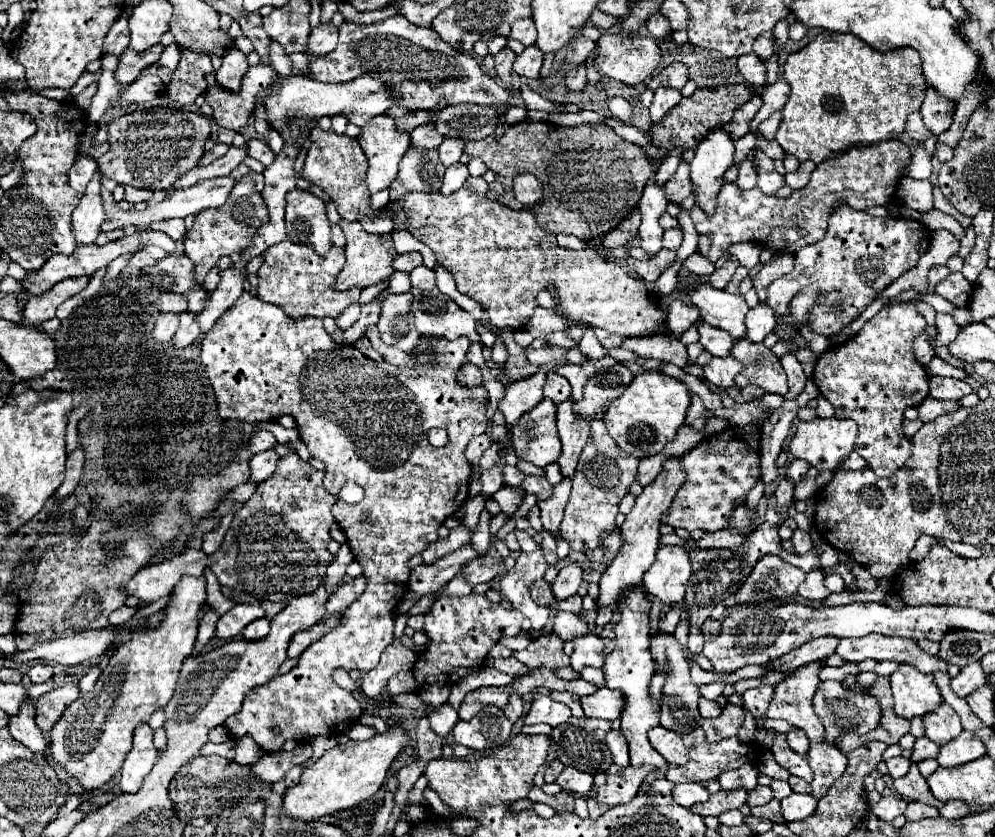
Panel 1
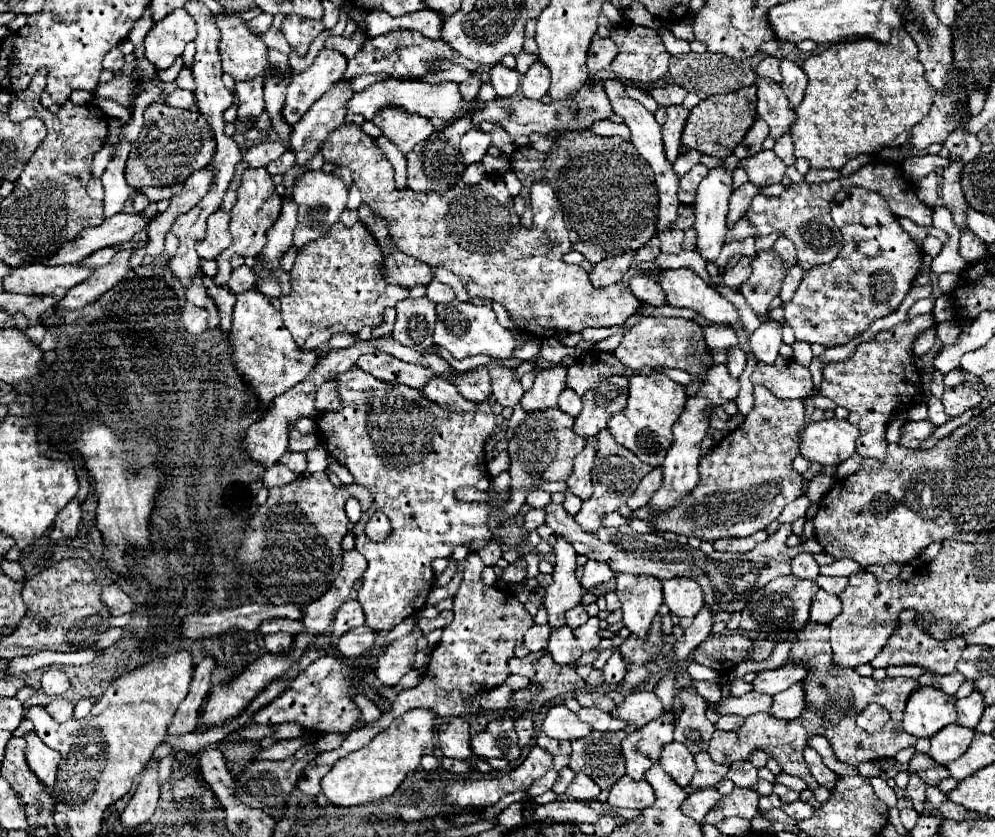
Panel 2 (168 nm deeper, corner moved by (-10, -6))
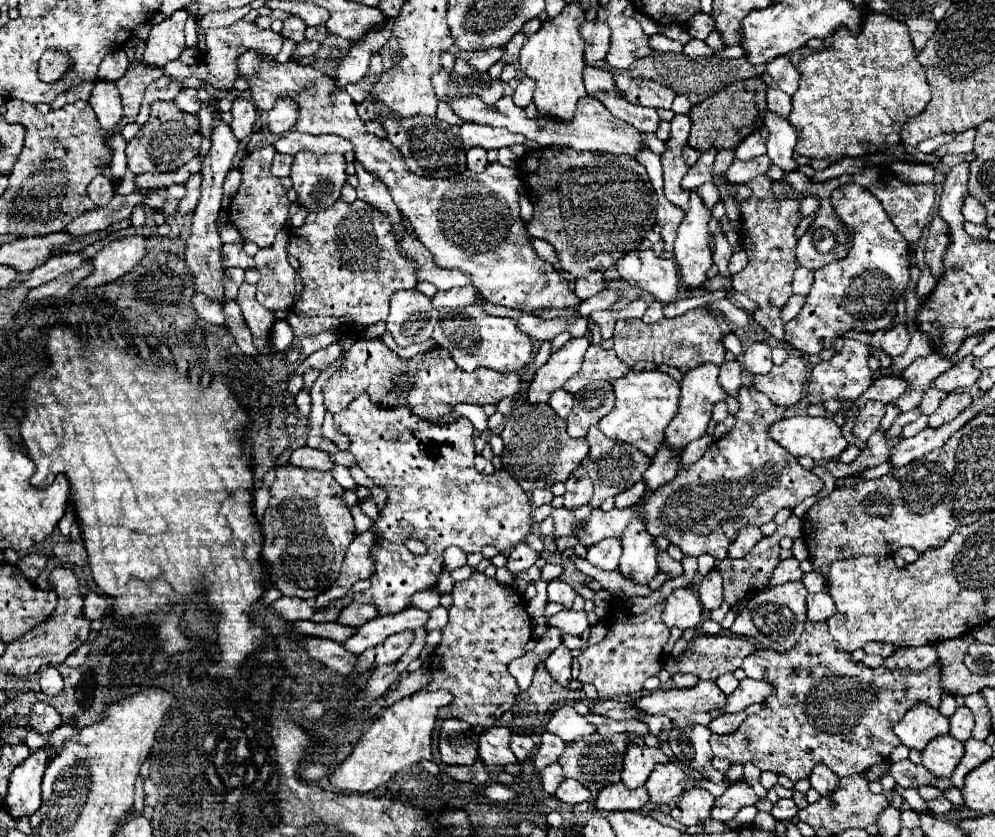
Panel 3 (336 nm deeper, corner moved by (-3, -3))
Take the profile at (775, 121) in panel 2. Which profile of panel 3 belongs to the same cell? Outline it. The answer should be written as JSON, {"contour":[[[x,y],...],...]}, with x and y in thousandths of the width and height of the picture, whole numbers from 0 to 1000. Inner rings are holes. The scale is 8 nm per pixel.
{"contour":[[[777,134],[769,136],[769,151],[775,158],[771,167],[775,194],[781,196],[787,205],[801,203],[803,196],[797,191],[797,182],[801,172],[801,155],[791,143],[777,139]]]}

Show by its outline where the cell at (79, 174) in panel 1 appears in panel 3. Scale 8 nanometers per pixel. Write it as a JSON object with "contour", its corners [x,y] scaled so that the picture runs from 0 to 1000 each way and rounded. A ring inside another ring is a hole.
{"contour":[[[102,208],[102,210],[95,210],[95,213],[91,215],[91,220],[87,222],[87,229],[89,229],[89,237],[91,237],[97,246],[108,246],[110,239],[112,239],[112,234],[116,232],[112,215],[110,215],[108,210],[104,210],[104,208]]]}

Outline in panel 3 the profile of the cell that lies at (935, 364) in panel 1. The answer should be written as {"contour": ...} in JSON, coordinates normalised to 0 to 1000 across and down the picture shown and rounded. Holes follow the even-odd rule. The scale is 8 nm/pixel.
{"contour":[[[936,421],[934,425],[922,428],[910,444],[906,447],[906,454],[912,456],[912,468],[897,478],[897,483],[906,492],[920,490],[928,476],[928,471],[936,464],[938,454],[946,449],[950,442],[956,440],[956,428],[948,428],[942,421]]]}

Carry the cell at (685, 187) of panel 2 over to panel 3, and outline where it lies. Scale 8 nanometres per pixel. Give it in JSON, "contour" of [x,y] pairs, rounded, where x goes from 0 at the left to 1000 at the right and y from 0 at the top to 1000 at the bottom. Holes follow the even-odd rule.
{"contour":[[[719,177],[707,182],[705,189],[692,201],[692,205],[688,208],[688,213],[684,217],[688,227],[698,227],[698,225],[703,225],[705,220],[709,220],[709,217],[713,217],[717,213],[717,191],[719,191],[719,184],[721,184]]]}

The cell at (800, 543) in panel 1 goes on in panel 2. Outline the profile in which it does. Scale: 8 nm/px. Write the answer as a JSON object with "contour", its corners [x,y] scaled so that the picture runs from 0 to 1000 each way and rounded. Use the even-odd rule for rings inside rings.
{"contour":[[[802,661],[796,668],[796,687],[804,689],[804,692],[820,692],[824,682],[824,675],[820,673],[816,661]]]}

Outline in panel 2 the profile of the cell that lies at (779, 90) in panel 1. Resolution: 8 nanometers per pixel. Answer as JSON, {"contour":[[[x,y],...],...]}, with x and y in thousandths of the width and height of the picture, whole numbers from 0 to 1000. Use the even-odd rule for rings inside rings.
{"contour":[[[792,70],[784,73],[784,85],[786,85],[786,106],[792,116],[794,128],[798,130],[806,121],[806,114],[808,114],[810,99],[812,99],[810,87]]]}

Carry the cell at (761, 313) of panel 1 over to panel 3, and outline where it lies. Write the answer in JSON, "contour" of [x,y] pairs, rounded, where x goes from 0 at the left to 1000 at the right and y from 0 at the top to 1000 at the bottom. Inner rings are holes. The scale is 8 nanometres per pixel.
{"contour":[[[757,409],[745,425],[745,435],[753,447],[769,447],[777,440],[775,416],[771,409]]]}

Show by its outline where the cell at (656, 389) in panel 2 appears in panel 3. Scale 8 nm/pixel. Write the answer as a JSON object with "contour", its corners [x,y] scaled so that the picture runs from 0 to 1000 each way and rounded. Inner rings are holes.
{"contour":[[[646,442],[646,444],[632,444],[630,449],[616,454],[614,461],[618,471],[618,485],[600,507],[602,514],[614,526],[630,528],[646,538],[650,545],[656,545],[668,521],[668,511],[680,495],[682,459],[672,447],[666,447],[662,442]]]}

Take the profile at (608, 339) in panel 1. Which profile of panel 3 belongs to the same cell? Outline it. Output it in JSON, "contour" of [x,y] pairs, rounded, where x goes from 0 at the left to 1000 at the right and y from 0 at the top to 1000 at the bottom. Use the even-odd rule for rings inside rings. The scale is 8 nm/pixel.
{"contour":[[[701,366],[696,370],[690,370],[688,375],[680,378],[680,380],[664,380],[662,385],[656,387],[648,387],[642,380],[630,380],[630,382],[622,382],[618,387],[618,421],[620,425],[636,437],[642,430],[650,430],[650,432],[658,432],[658,435],[672,435],[676,440],[680,440],[684,447],[705,437],[705,435],[727,435],[729,428],[729,413],[727,413],[727,397],[721,389],[719,375],[711,368],[711,366]]]}

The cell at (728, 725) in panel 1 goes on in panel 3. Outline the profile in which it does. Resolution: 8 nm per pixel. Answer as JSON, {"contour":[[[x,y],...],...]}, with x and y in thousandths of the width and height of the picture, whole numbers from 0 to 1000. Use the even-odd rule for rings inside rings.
{"contour":[[[809,743],[809,753],[795,779],[783,781],[779,777],[759,777],[755,784],[747,789],[749,805],[761,812],[773,812],[779,820],[777,829],[771,832],[769,846],[757,855],[751,855],[745,870],[737,877],[721,879],[715,877],[717,894],[717,915],[727,925],[737,913],[755,910],[763,920],[775,920],[791,927],[795,934],[813,930],[813,922],[821,913],[829,913],[841,927],[857,927],[867,925],[871,918],[885,913],[893,906],[895,896],[902,891],[902,879],[897,877],[897,867],[910,855],[910,851],[922,841],[930,839],[938,846],[944,846],[948,829],[960,832],[958,827],[950,827],[946,822],[946,793],[940,791],[932,800],[893,800],[889,796],[873,798],[867,791],[859,791],[853,779],[845,779],[841,774],[841,765],[831,753],[831,743]]]}

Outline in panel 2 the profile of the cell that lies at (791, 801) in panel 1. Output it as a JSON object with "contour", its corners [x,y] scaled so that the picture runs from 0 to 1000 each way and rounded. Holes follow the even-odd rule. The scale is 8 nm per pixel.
{"contour":[[[798,957],[798,959],[792,959],[792,962],[786,962],[786,967],[796,976],[796,978],[814,978],[818,974],[818,964],[814,959],[808,959],[808,957]]]}

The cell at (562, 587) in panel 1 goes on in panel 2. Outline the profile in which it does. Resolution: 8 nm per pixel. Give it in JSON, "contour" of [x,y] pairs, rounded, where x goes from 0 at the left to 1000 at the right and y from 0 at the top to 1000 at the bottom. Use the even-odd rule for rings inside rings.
{"contour":[[[591,670],[589,675],[587,675],[587,685],[585,685],[585,704],[595,704],[595,701],[599,701],[599,699],[603,699],[603,697],[609,697],[609,694],[613,694],[617,689],[617,685],[615,685],[615,680],[609,675],[609,673],[603,673],[603,670]]]}

